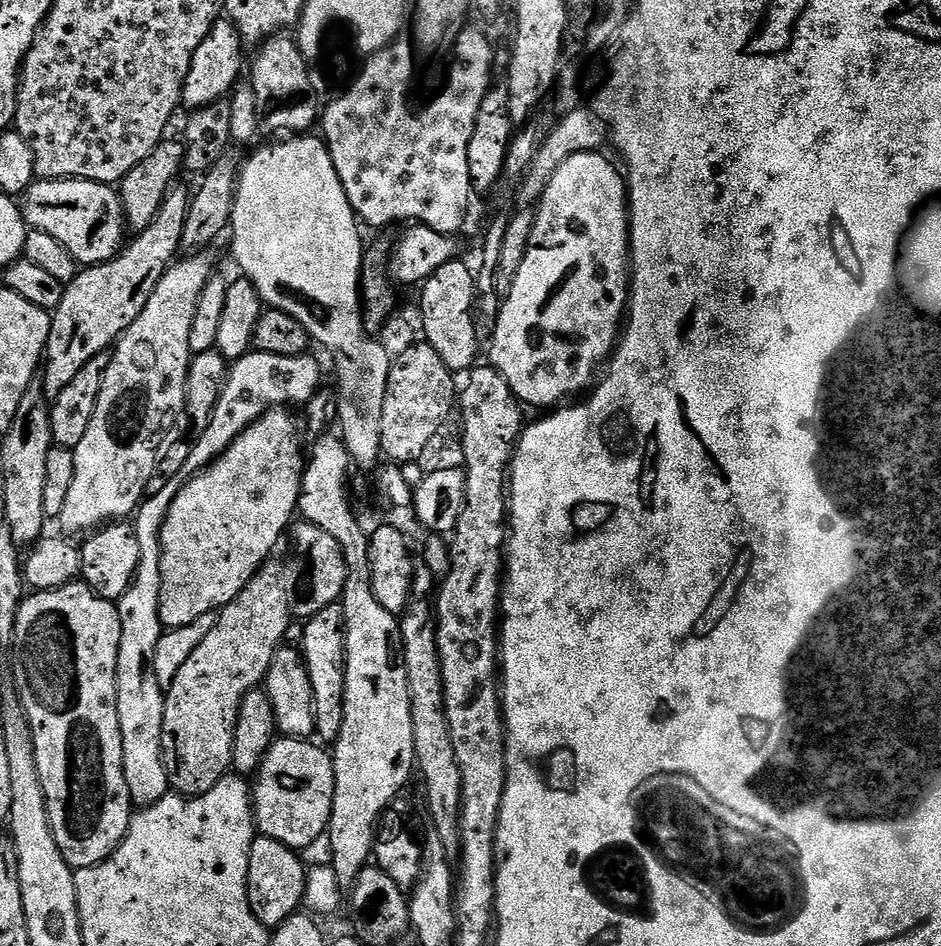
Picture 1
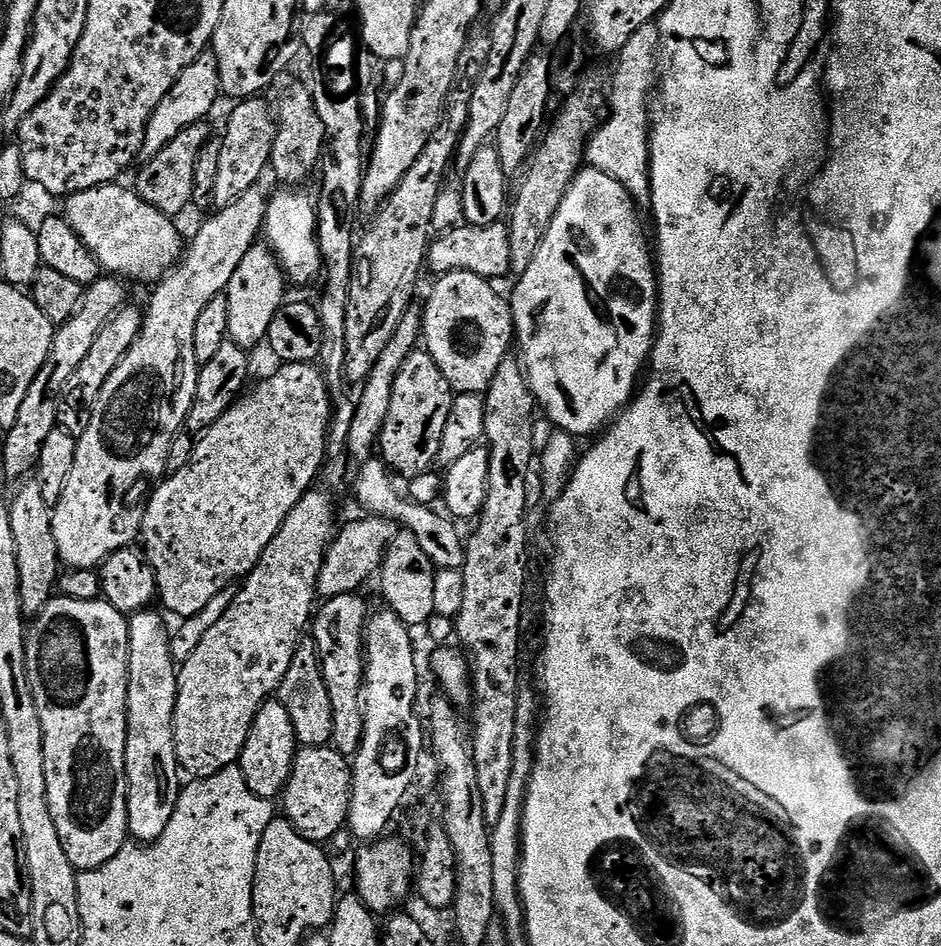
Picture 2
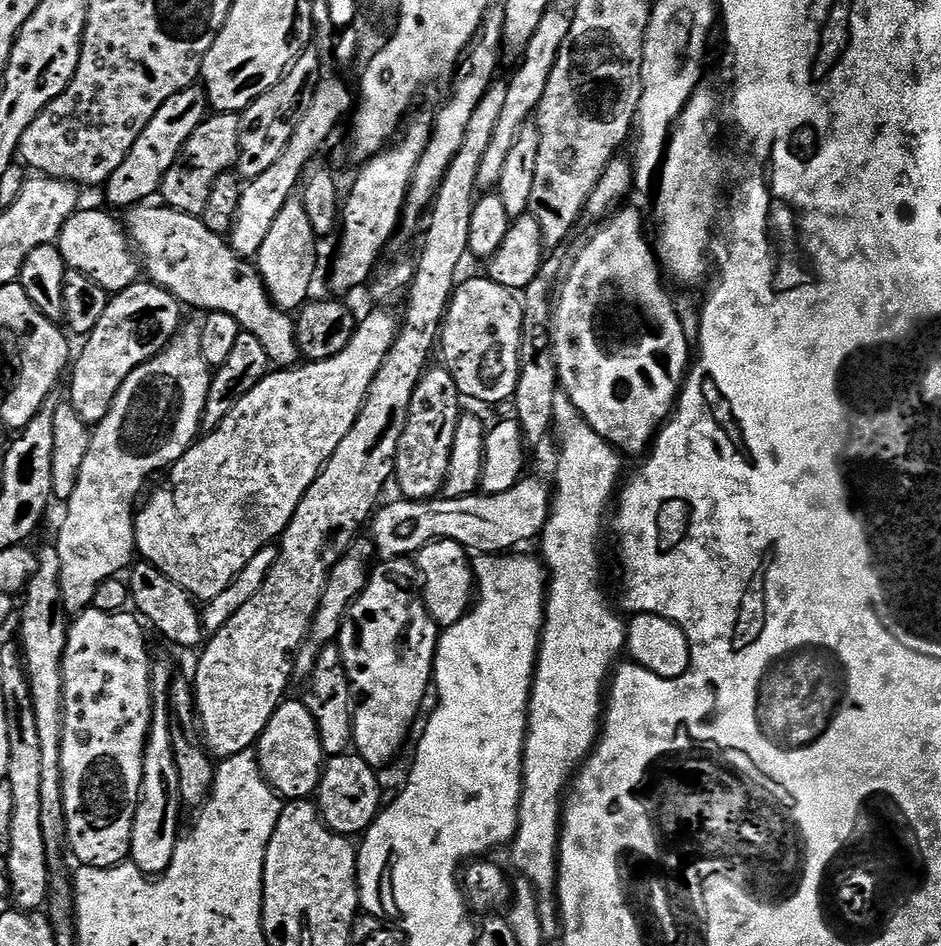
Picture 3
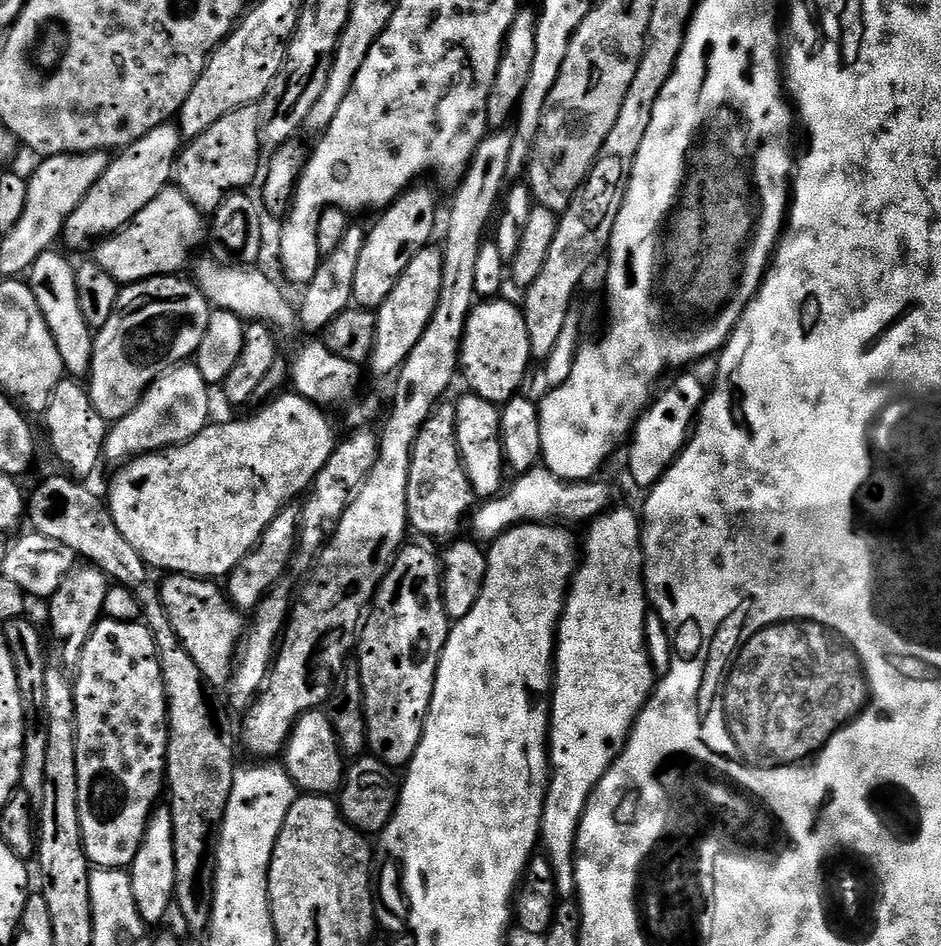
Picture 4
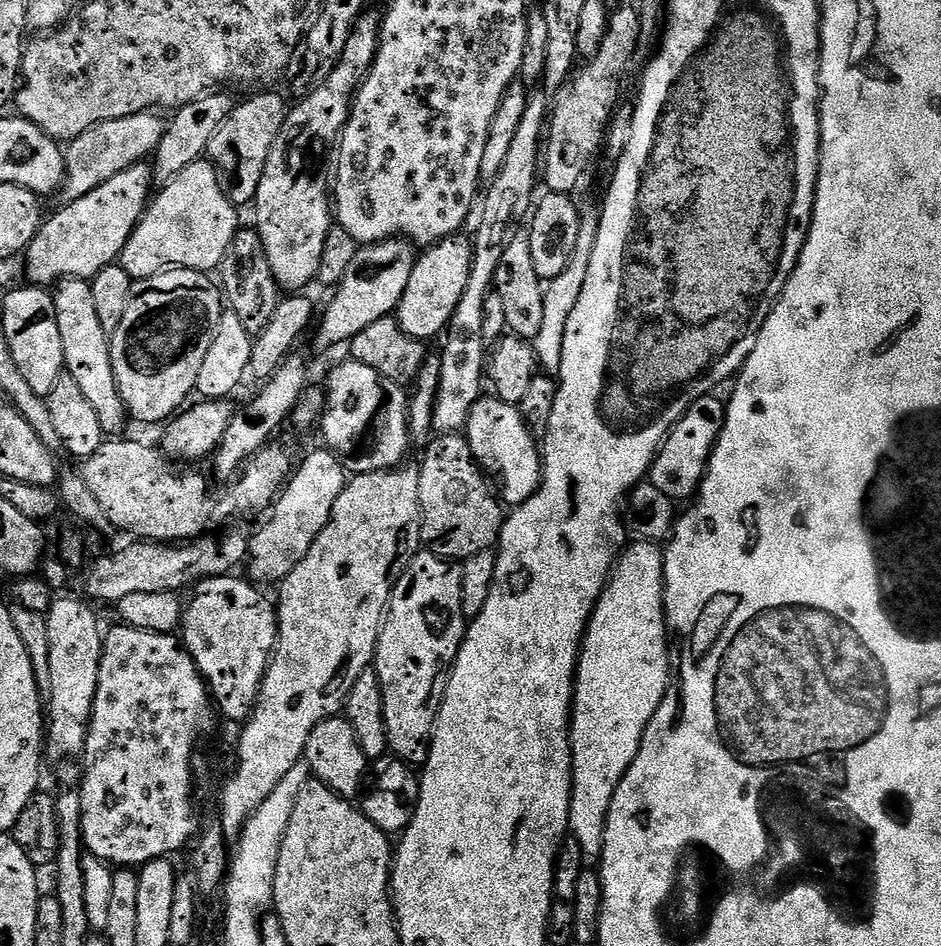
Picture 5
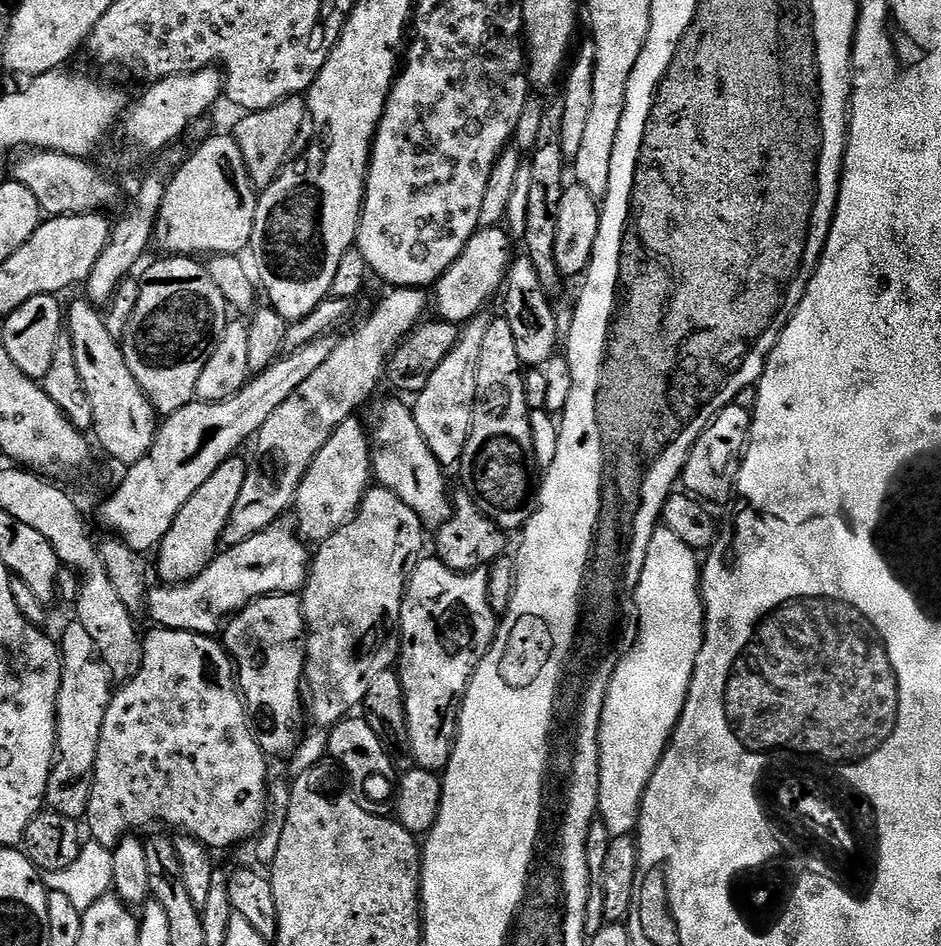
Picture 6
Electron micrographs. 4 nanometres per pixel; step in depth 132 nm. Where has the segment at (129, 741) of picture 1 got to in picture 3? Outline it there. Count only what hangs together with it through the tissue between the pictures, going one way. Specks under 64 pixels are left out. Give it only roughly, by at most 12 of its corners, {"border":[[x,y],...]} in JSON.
{"border":[[152,667],[152,724],[144,746],[131,863],[162,874],[180,824],[168,689]]}

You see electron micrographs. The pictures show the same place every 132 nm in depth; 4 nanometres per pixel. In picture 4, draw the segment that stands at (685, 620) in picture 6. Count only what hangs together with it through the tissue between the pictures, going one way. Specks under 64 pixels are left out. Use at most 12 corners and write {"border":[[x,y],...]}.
{"border":[[642,520],[587,525],[556,629],[540,839],[576,831],[658,683]]}

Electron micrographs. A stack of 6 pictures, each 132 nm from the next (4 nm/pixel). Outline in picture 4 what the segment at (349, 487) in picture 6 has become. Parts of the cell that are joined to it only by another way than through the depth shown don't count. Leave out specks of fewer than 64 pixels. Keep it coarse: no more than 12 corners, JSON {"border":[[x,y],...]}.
{"border":[[284,508],[226,577],[251,613],[281,583],[298,547],[300,512]]}

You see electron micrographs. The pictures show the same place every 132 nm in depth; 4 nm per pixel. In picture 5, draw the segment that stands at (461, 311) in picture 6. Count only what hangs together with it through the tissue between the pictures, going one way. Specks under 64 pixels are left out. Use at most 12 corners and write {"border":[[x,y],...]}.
{"border":[[472,240],[417,255],[398,309],[425,342],[448,327],[470,278]]}

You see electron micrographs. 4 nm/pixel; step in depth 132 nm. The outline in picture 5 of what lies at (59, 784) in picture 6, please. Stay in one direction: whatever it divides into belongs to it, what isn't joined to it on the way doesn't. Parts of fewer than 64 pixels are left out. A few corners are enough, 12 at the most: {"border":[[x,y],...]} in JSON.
{"border":[[80,600],[48,607],[46,756],[83,753],[104,636]]}

